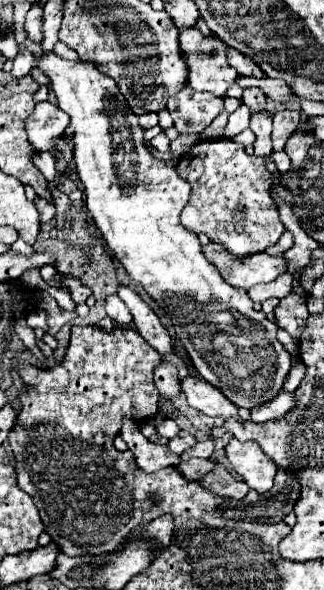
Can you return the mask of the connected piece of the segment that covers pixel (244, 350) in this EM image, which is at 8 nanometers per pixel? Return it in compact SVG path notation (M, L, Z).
M48 51L42 53L37 67L48 75L58 107L70 117L70 127L74 131L74 165L84 185L86 207L112 253L130 277L142 283L146 293L168 313L176 337L186 347L202 379L220 389L238 407L254 409L272 401L282 391L284 379L292 367L290 353L276 337L278 325L252 307L246 289L232 287L222 279L218 269L206 261L198 235L180 223L180 213L188 203L190 183L182 179L172 165L166 165L150 153L138 115L130 111L114 79L104 75L98 65L92 61L66 61L54 51Z

